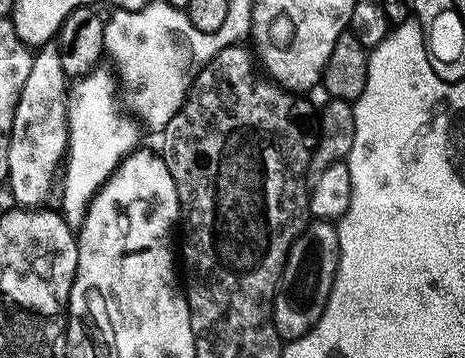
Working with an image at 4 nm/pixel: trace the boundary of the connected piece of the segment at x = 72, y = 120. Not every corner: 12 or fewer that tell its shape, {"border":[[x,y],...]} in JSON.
{"border":[[111,69],[75,79],[60,211],[75,230],[139,147]]}

